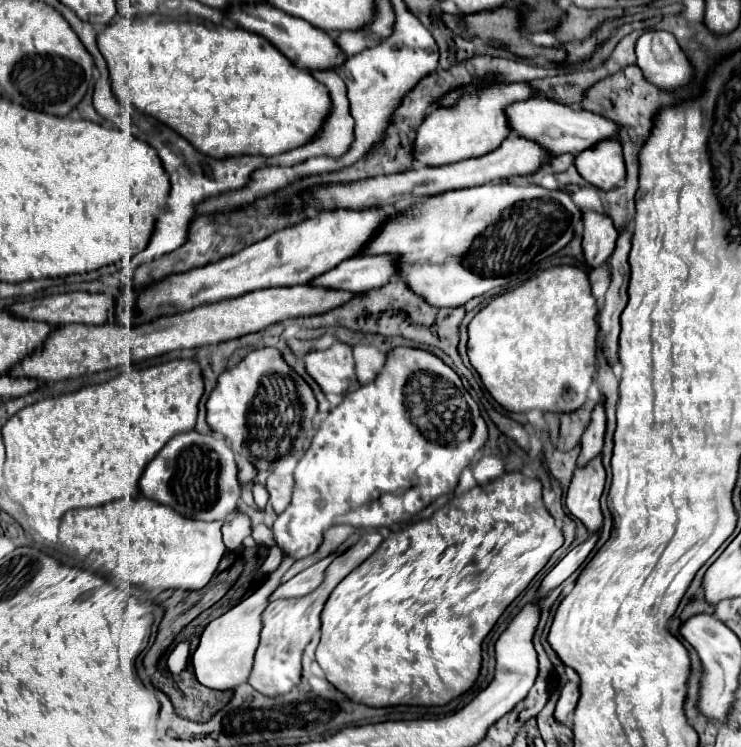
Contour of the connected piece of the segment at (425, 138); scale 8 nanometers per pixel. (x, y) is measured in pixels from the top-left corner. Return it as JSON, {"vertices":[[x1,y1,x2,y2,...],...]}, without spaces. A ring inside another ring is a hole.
{"vertices":[[513,82,513,84,493,86,479,94,469,94,461,98,449,110,445,108,433,110,419,126,419,132,413,144,415,162,423,166,445,166,445,164,453,164,459,160,469,160,469,158,493,152,511,132,505,122,505,112,503,112,505,106,517,100,527,100,533,94,535,92,531,90,529,84]]}

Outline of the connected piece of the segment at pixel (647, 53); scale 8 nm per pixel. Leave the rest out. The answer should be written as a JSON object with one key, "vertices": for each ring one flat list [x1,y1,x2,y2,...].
{"vertices":[[663,30,645,32,637,40,637,66,657,88,677,88,691,82,693,68,673,34]]}

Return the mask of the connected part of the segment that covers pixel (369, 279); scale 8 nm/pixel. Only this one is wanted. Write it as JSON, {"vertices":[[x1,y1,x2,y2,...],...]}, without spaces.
{"vertices":[[363,256,349,258,341,266,315,278,317,286,333,286,333,290,349,290,353,294,383,286,397,274,395,256]]}

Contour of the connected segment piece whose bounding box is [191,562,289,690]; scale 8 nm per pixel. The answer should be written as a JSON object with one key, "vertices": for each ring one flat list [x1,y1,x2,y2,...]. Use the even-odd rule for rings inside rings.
{"vertices":[[283,562,281,568,277,572,273,572,271,578,267,578,267,582,263,586,259,586,251,596,241,600,237,606,227,610,223,616,209,622,209,626,203,630,201,642,191,656,194,674,203,686,213,688,213,690,231,690,231,688,247,682,251,666,253,666,253,656,255,656,255,650,259,644,261,614,265,612,265,606,269,604,269,596,281,584,281,576,287,572,287,568,283,568,283,566,289,566,289,564]]}

